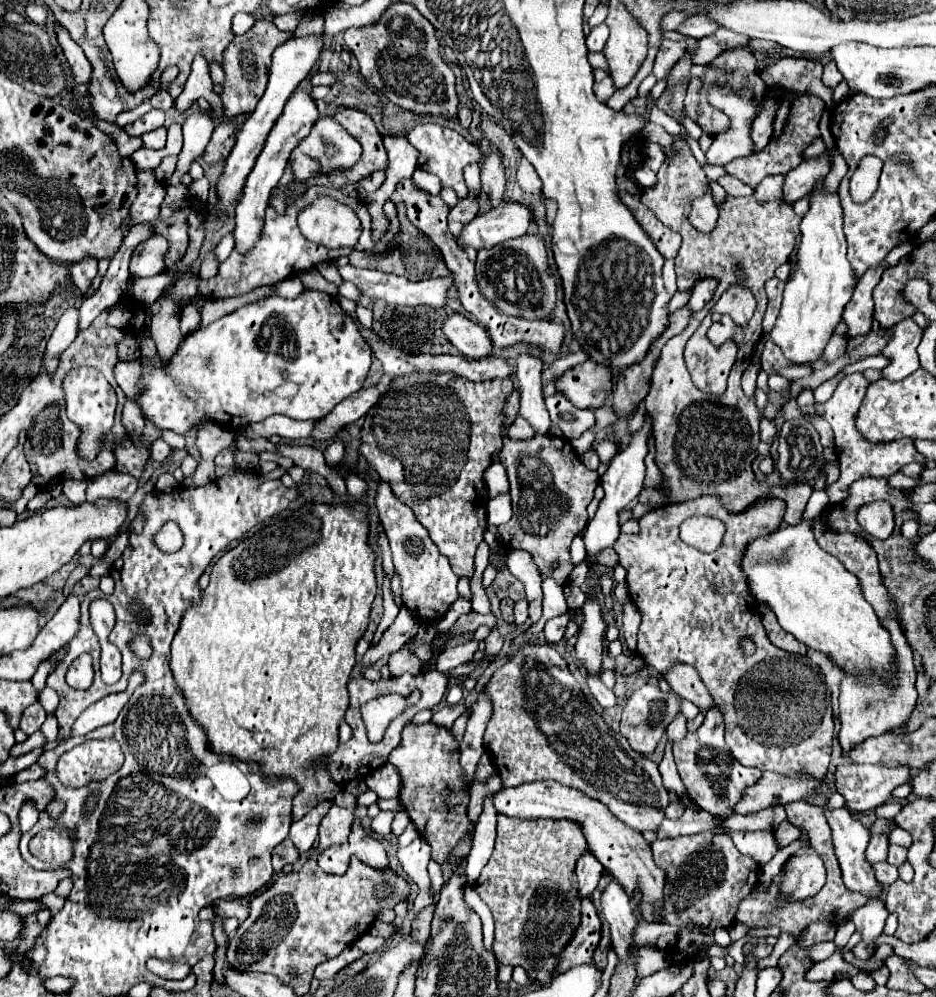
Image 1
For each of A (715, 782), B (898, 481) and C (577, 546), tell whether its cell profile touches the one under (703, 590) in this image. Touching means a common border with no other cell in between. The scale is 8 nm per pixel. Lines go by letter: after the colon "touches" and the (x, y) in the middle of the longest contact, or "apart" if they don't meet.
A: touches (730, 749)
B: apart
C: apart

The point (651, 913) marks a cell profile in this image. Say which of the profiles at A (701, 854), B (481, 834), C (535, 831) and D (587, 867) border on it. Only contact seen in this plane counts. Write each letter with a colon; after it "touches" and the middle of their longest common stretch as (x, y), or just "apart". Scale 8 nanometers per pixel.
A: touches (665, 880)
B: touches (493, 804)
C: touches (550, 818)
D: touches (597, 859)

